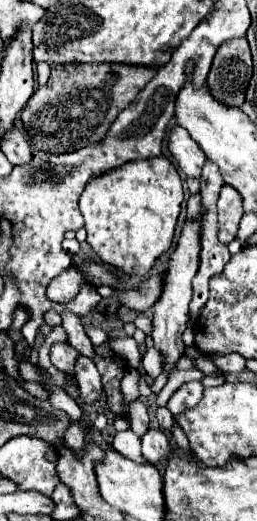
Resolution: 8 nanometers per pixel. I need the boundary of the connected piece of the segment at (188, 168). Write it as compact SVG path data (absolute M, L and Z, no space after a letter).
M182 126L172 128L172 132L170 132L170 136L168 136L168 150L170 150L170 154L176 158L180 170L182 170L186 176L200 178L202 166L204 166L204 162L206 162L206 154L204 154L204 150L190 138L190 134L188 134Z

